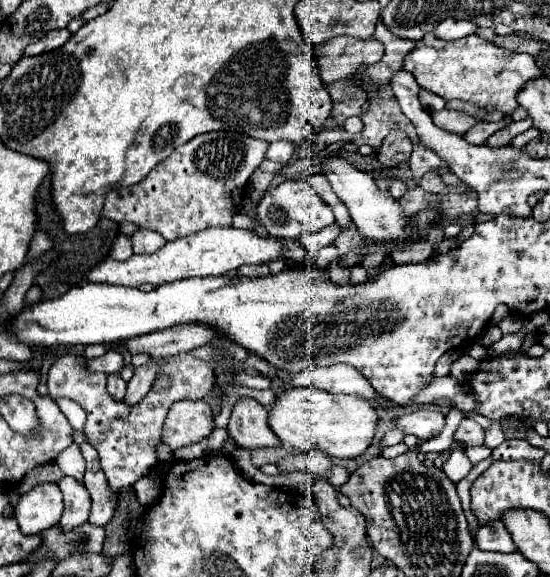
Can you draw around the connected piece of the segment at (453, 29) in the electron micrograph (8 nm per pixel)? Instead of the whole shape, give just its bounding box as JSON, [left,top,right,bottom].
[435,20,479,40]

